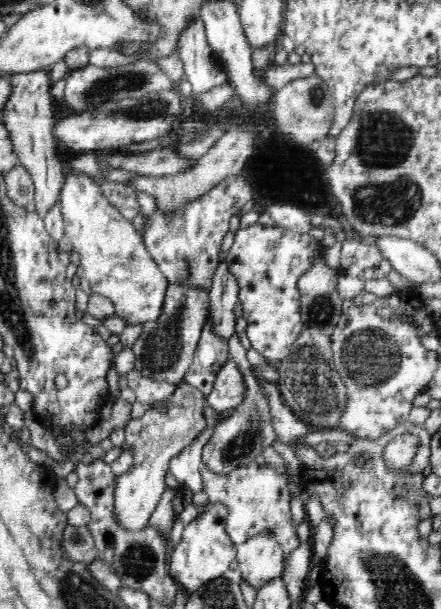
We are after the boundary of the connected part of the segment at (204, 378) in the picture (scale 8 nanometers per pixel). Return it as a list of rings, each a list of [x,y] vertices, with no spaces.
[[[208,311],[201,326],[192,364],[183,376],[183,382],[197,388],[207,397],[212,392],[220,366],[230,359],[227,342],[226,337],[214,333],[214,316]]]

